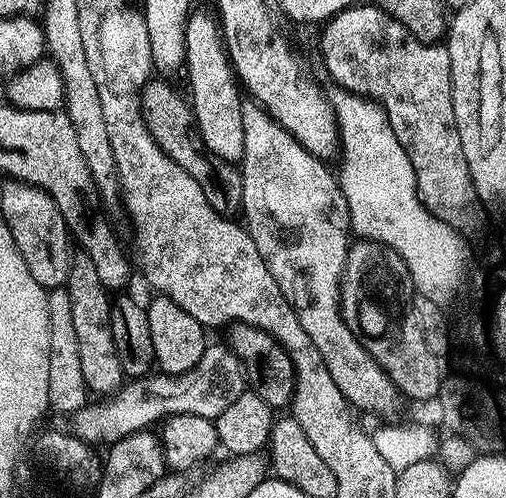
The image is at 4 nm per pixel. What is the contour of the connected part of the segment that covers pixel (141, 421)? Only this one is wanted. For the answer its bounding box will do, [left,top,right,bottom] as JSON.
[71,344,246,444]

